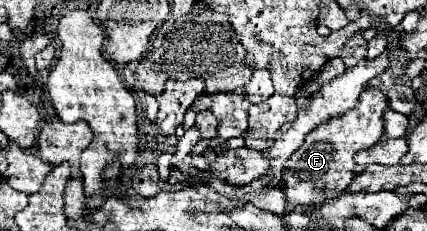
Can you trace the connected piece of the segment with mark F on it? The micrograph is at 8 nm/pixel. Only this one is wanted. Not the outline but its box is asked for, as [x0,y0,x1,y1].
[281,89,387,213]

